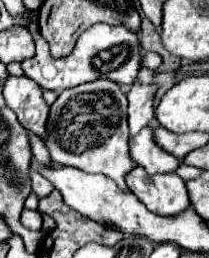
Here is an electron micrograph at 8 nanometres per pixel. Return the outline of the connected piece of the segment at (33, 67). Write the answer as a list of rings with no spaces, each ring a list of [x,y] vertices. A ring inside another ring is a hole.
[[[37,23],[30,24],[28,30],[29,33],[33,35],[33,39],[35,39],[35,55],[33,55],[33,59],[29,59],[29,61],[21,61],[21,67],[23,67],[23,73],[25,73],[29,79],[33,79],[39,87],[43,87],[43,89],[53,89],[53,91],[59,89],[59,91],[63,91],[63,89],[71,89],[71,87],[77,87],[77,85],[81,85],[81,83],[87,83],[87,81],[97,81],[97,79],[111,79],[111,81],[115,81],[115,83],[133,83],[135,77],[137,77],[137,73],[139,73],[139,69],[141,69],[141,45],[139,45],[139,35],[133,33],[131,29],[125,29],[123,25],[105,25],[105,23],[101,23],[101,25],[89,27],[89,29],[77,39],[77,45],[75,45],[73,53],[67,55],[65,59],[53,59],[53,57],[49,55],[49,45],[47,45],[47,41],[43,39]],[[117,45],[121,45],[121,47],[127,51],[125,61],[123,61],[119,67],[105,71],[105,69],[97,63],[97,61],[99,61],[97,57],[99,57],[101,51],[109,51],[111,47],[117,47]]]

